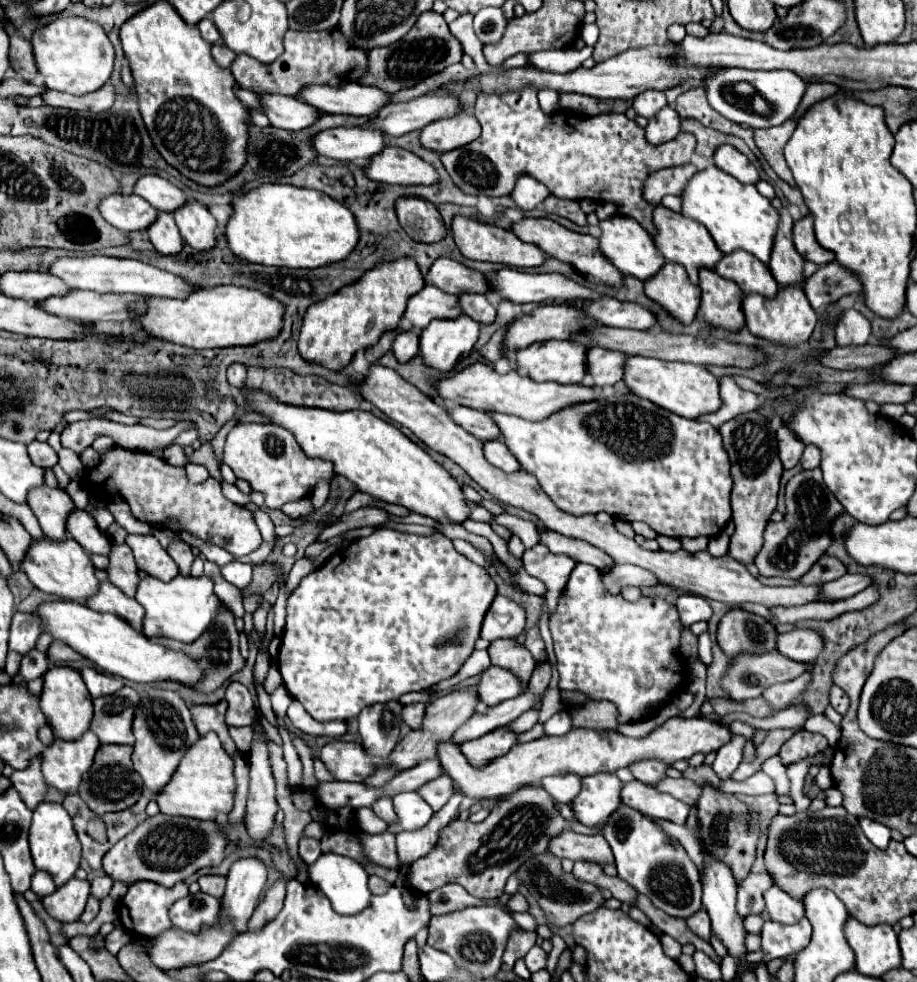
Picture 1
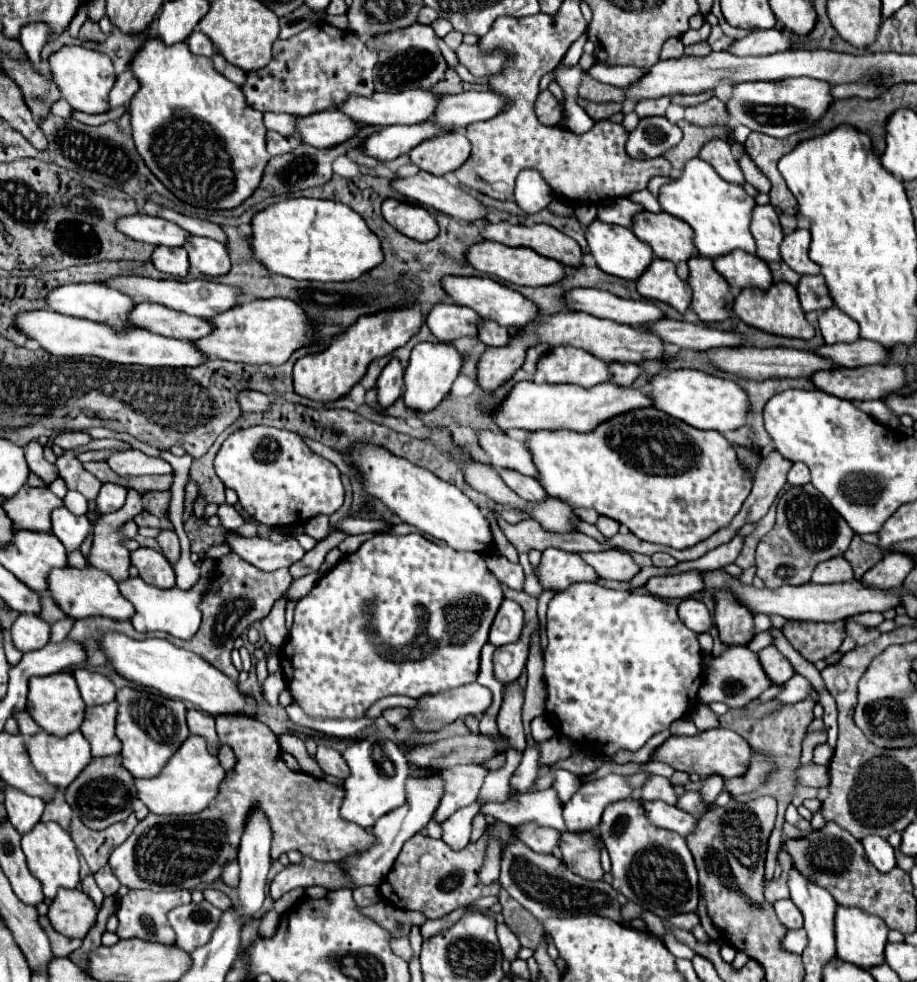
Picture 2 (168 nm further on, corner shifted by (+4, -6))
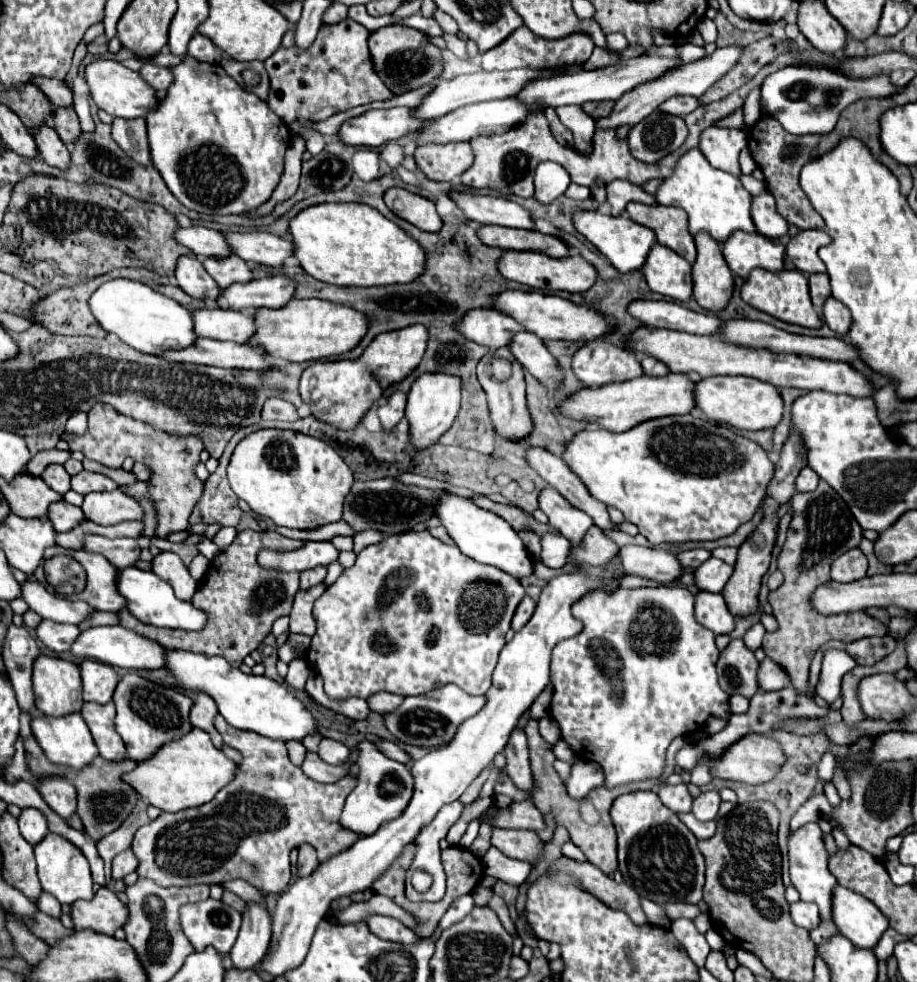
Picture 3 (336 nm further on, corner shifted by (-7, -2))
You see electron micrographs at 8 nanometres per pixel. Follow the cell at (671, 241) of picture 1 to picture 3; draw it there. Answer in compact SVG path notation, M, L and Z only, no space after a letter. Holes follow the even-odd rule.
M630 202L626 206L626 212L634 222L652 228L656 234L656 240L660 244L668 246L670 250L680 254L684 260L694 264L696 246L694 246L692 234L688 232L684 210L658 206L658 204L646 206L646 204L638 204L638 202Z

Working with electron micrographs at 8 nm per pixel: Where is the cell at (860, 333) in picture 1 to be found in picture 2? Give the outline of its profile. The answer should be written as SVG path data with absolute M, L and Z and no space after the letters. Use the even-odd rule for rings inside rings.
M827 308L819 316L819 328L825 338L825 344L837 344L837 342L855 342L859 340L859 326L843 314L839 308Z

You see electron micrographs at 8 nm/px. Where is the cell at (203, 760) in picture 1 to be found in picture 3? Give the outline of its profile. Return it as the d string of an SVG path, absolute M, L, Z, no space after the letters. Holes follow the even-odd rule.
M192 728L182 738L166 742L166 746L162 746L162 750L152 754L148 760L136 762L136 768L126 772L122 780L130 784L142 796L142 800L160 808L162 812L180 812L210 802L234 780L236 768L236 762L226 758L222 750L210 742L206 732Z

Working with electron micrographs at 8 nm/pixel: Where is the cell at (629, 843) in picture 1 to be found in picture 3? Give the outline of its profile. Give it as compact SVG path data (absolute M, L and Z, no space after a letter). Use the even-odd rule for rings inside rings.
M630 792L618 796L610 810L618 834L618 864L624 882L632 886L642 898L656 904L702 900L704 886L704 858L698 850L698 840L682 820L668 810L656 792Z

